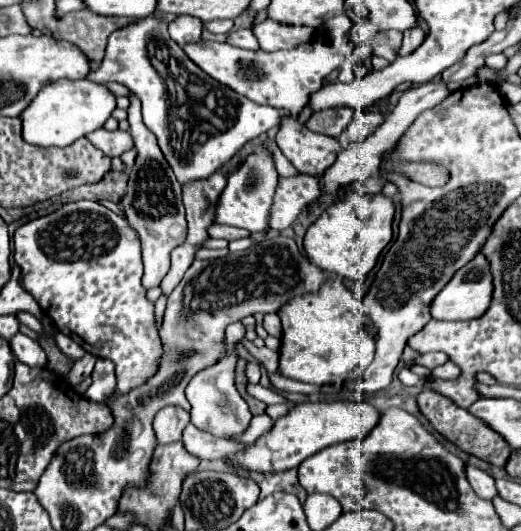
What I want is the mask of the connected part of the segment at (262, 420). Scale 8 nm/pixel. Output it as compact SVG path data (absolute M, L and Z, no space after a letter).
M266 414L254 416L254 418L252 418L252 424L248 426L248 432L244 432L244 436L236 436L236 438L232 438L232 440L234 440L234 442L252 444L252 442L260 436L260 432L268 432L270 428L272 428L272 420L270 420Z

